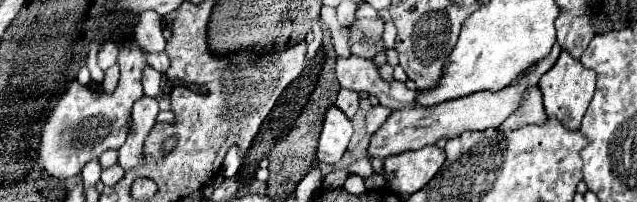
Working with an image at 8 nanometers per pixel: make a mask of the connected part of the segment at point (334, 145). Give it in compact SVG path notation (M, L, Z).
M331 106L325 114L319 148L317 148L317 160L325 164L337 164L347 150L351 134L353 128L347 116L337 106Z

